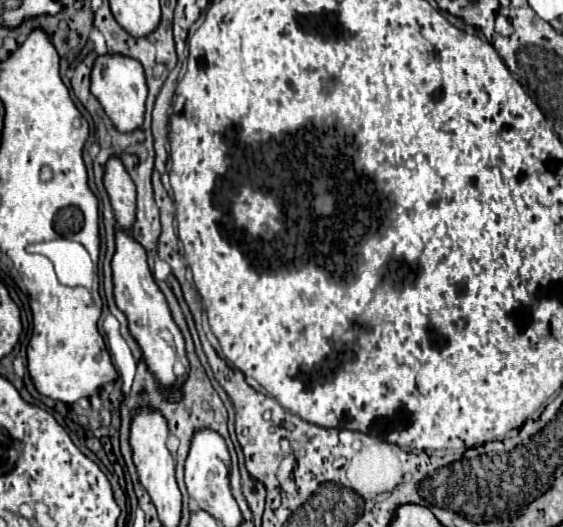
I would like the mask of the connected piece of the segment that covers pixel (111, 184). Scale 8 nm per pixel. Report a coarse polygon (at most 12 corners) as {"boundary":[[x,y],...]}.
{"boundary":[[118,157],[108,161],[104,185],[116,225],[130,233],[136,187]]}

